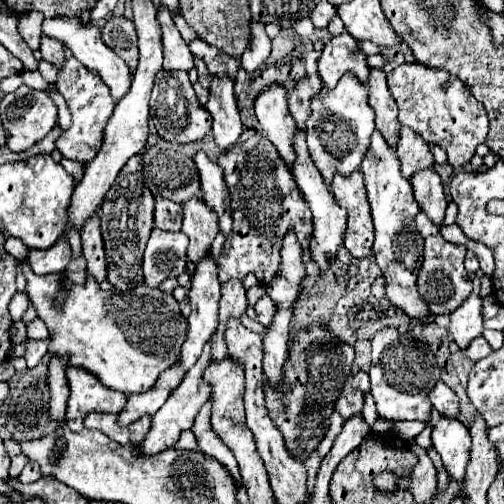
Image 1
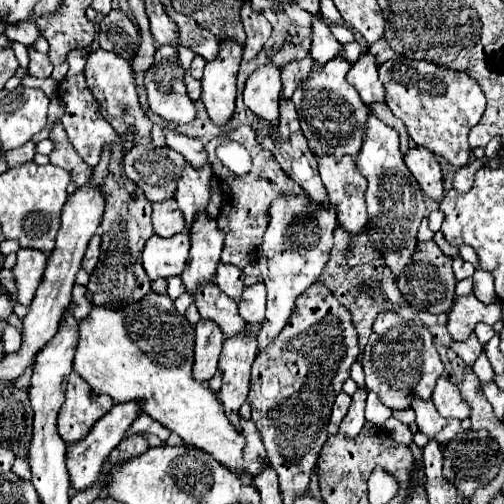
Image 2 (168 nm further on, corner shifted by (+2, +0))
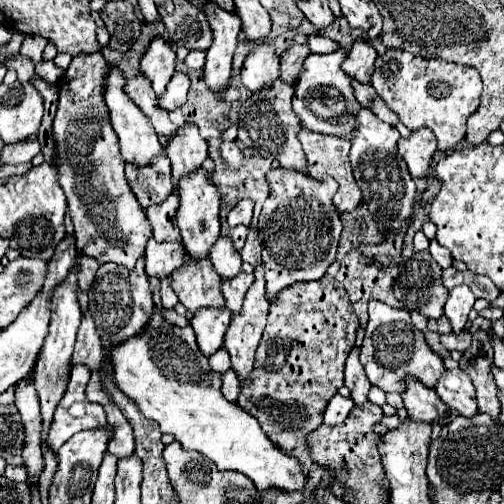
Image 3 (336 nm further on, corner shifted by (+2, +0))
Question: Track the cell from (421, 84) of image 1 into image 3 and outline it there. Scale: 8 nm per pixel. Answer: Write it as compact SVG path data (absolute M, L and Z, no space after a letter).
M388 49L384 55L378 55L370 85L410 131L420 129L422 125L430 127L438 139L438 149L442 151L456 147L464 139L466 119L480 105L482 93L482 81L476 69L442 59L416 57L402 49Z

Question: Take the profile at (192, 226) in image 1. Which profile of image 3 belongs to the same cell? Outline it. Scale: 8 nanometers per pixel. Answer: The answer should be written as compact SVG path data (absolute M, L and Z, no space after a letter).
M186 123L168 137L166 157L172 165L172 181L176 183L180 175L186 175L204 163L208 157L208 143L200 137L194 123Z

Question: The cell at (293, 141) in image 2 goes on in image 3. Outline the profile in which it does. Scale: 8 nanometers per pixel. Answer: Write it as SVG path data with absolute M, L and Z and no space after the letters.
M280 77L264 91L254 91L240 107L238 119L238 137L248 147L256 149L262 157L274 157L282 167L294 167L304 171L304 151L300 141L296 139L296 131L300 129L300 121L292 109L294 87L284 83Z

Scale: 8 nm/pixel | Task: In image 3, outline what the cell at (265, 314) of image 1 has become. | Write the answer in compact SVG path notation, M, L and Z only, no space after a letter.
M238 273L236 277L232 279L222 279L222 295L224 295L224 301L226 301L226 307L230 311L240 311L242 307L242 301L244 301L244 295L248 291L248 287L252 285L252 279L254 275L252 273Z

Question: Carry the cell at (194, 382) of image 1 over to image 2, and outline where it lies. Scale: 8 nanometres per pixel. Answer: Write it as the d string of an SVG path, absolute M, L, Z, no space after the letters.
M200 319L196 323L196 345L194 345L194 369L196 381L210 381L218 371L218 357L224 345L224 335L216 323Z

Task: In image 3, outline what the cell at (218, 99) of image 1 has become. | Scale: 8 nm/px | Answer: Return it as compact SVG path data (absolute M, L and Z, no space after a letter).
M204 3L204 13L208 17L210 29L214 33L212 45L206 55L204 65L204 81L214 93L222 93L228 85L232 71L232 55L236 49L236 37L240 33L242 21L236 13L228 13L220 9L216 3Z

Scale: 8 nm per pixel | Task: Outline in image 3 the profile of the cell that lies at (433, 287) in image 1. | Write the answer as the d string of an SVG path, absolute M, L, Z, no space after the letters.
M428 251L424 253L414 253L408 259L402 259L398 265L398 277L394 279L394 295L396 299L402 303L404 309L418 311L422 315L426 315L428 319L438 319L442 317L442 309L448 297L448 291L442 285L442 267L430 257Z

